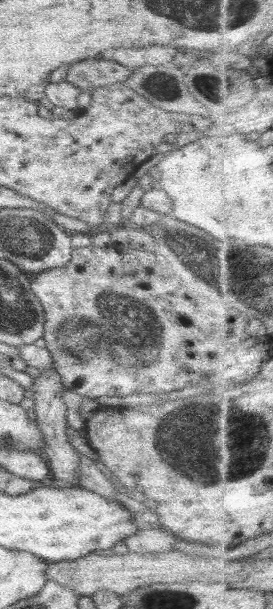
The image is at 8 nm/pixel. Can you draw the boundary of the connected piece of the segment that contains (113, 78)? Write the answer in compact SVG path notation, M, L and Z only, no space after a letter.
M95 57L88 61L72 63L65 74L65 81L80 88L80 92L92 93L96 88L127 80L131 73L132 70L111 57L107 59Z

